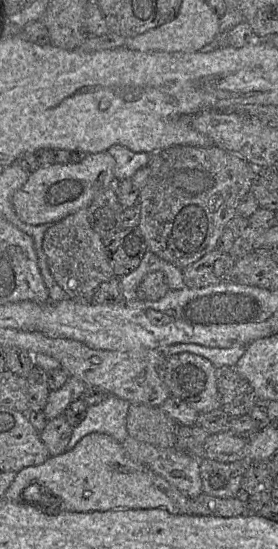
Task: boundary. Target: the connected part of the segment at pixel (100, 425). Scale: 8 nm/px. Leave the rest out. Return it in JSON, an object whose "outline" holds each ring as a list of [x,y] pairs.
{"outline":[[[108,395],[101,403],[89,406],[86,417],[73,429],[67,450],[90,433],[104,433],[123,442],[128,436],[127,415],[131,403],[127,400]]]}

